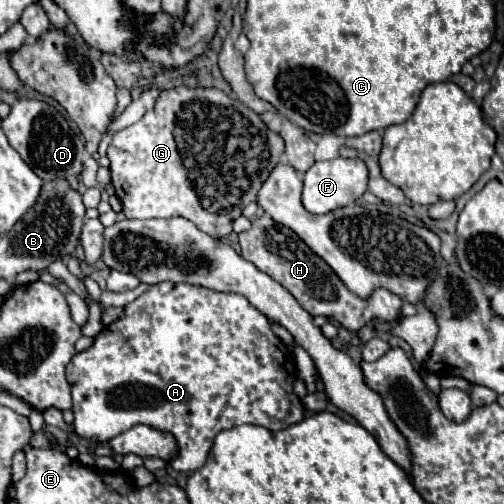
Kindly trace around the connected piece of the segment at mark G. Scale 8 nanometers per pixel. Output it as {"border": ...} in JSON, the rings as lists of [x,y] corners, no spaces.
{"border":[[[170,88],[160,96],[156,106],[142,120],[114,134],[108,146],[110,174],[116,196],[124,204],[126,218],[170,218],[182,216],[194,222],[200,230],[214,238],[224,238],[232,232],[232,222],[242,210],[256,200],[258,190],[280,162],[284,140],[280,134],[266,128],[260,116],[240,104],[236,110],[230,96],[216,88]]]}

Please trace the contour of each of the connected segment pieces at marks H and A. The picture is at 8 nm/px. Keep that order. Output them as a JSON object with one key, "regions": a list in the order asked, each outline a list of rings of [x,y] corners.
{"regions":[[[[268,214],[254,218],[252,228],[246,232],[240,232],[240,246],[242,246],[242,258],[252,262],[258,270],[266,272],[270,278],[274,278],[278,284],[282,284],[298,302],[302,308],[306,308],[312,316],[326,316],[338,320],[346,330],[358,332],[364,328],[370,320],[400,320],[402,316],[402,300],[388,292],[388,290],[376,290],[368,300],[360,300],[356,294],[352,294],[340,278],[334,274],[334,270],[316,256],[290,228],[274,222]]],[[[162,282],[152,286],[146,294],[142,294],[140,298],[136,298],[134,302],[130,302],[124,308],[124,318],[112,322],[110,326],[104,326],[104,330],[94,338],[94,344],[84,350],[78,352],[70,364],[66,366],[66,378],[72,386],[72,400],[74,400],[74,430],[78,436],[94,442],[94,444],[106,444],[110,438],[114,438],[116,434],[122,434],[124,430],[136,426],[136,424],[146,424],[150,428],[156,428],[160,432],[168,432],[176,438],[178,444],[178,454],[172,456],[168,460],[168,464],[176,470],[176,472],[194,472],[198,470],[206,458],[208,452],[212,448],[212,442],[216,438],[216,434],[220,430],[228,430],[232,426],[238,424],[258,424],[264,426],[272,432],[284,430],[292,424],[298,424],[304,418],[304,406],[300,402],[300,398],[294,394],[292,386],[296,382],[296,366],[294,366],[294,356],[292,350],[288,346],[282,344],[282,340],[272,332],[270,328],[270,320],[258,312],[244,296],[240,294],[222,294],[222,292],[214,292],[202,286],[188,286],[188,284],[172,284],[172,282]]]]}

